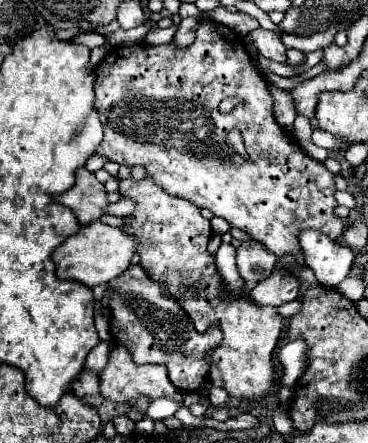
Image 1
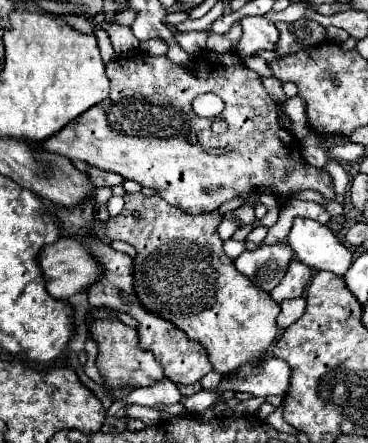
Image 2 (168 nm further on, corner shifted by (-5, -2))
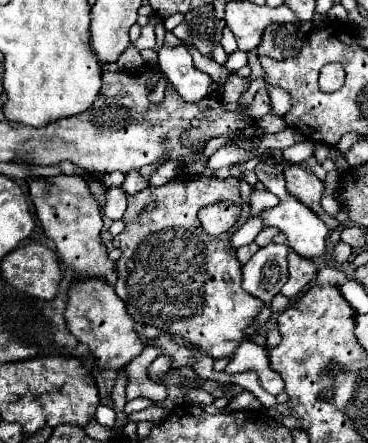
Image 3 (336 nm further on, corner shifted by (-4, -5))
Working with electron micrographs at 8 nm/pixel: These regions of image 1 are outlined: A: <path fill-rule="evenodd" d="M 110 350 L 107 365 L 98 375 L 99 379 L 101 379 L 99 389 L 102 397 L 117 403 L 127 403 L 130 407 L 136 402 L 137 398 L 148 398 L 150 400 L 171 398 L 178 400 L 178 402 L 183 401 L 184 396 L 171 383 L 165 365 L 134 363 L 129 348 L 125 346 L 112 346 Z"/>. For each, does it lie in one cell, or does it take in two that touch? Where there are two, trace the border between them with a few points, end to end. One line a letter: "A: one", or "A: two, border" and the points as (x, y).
A: one

